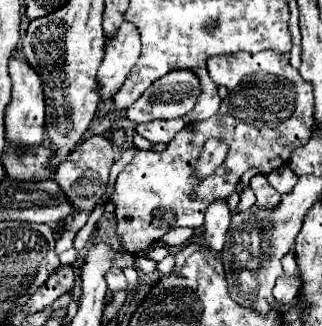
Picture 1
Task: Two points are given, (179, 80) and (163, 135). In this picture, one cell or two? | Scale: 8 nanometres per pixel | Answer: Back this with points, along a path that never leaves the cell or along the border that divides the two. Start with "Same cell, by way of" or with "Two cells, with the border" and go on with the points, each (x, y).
Two cells, with the border (135, 126), (155, 120), (182, 118)

